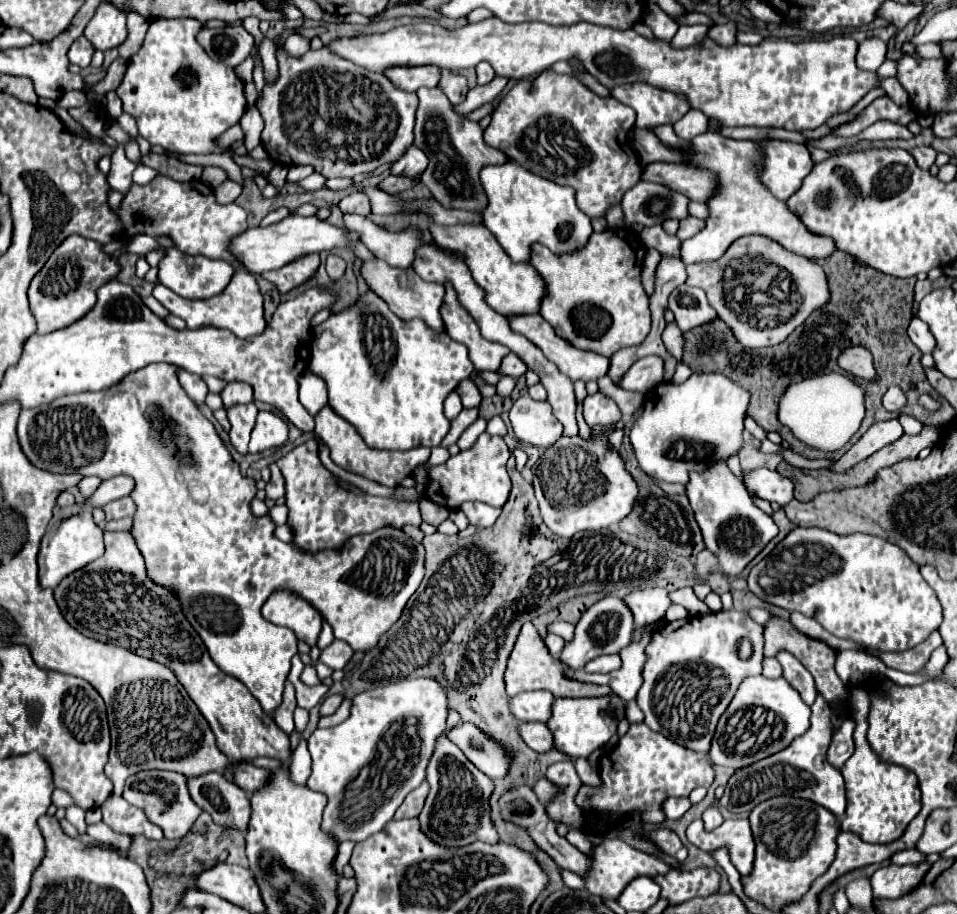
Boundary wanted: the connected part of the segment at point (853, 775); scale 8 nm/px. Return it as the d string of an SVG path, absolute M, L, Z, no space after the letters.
M859 682L849 688L849 708L857 726L853 734L855 754L841 768L841 774L845 778L845 788L847 788L847 810L841 828L849 832L857 832L865 842L885 844L901 836L901 832L913 820L921 804L917 796L917 780L913 780L913 774L905 772L905 768L901 766L881 762L867 746L865 732L867 732L869 704L871 704L871 694L865 688L865 684Z

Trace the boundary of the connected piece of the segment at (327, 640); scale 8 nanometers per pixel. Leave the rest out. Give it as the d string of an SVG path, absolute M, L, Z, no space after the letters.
M324 618L322 626L323 628L321 634L319 634L319 640L317 640L317 648L321 648L321 650L323 650L325 646L329 646L329 644L333 642L333 638L335 638L335 636L333 636L333 630L329 628L329 624L327 624L327 620Z

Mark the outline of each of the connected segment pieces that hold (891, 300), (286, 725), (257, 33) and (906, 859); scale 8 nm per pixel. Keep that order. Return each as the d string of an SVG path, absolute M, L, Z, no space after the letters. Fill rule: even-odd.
M839 250L829 258L817 260L817 264L821 264L821 268L827 274L831 300L829 304L825 304L825 308L813 312L807 318L807 322L801 324L801 328L797 328L783 344L757 348L757 350L745 348L733 338L731 330L721 320L715 320L713 324L693 328L685 334L687 344L683 352L683 362L691 366L693 372L721 372L727 378L735 380L741 388L751 390L749 416L755 418L757 424L763 426L767 432L771 430L779 432L783 436L783 442L787 442L791 450L807 458L819 458L823 456L823 452L805 446L805 442L797 440L787 426L779 424L777 418L779 400L791 384L797 384L809 376L839 372L837 358L849 346L865 346L873 354L875 370L879 374L877 384L867 384L867 382L861 384L865 388L865 418L855 436L863 436L867 428L877 420L885 420L889 416L899 416L899 414L909 414L917 418L921 424L939 424L935 418L937 414L927 412L917 404L917 398L923 390L929 392L933 398L935 398L935 390L929 386L925 370L921 366L921 356L923 356L921 350L907 336L907 326L913 320L915 278L895 278L877 272L869 266L859 264L849 252L843 250ZM891 384L899 384L907 394L907 406L895 414L885 412L881 406L881 398Z
M287 682L285 692L283 692L283 702L273 713L273 720L286 734L293 732L293 710L295 710L295 706L297 706L295 690L293 690L293 684Z
M253 16L247 17L242 21L242 26L248 31L251 32L253 35L255 41L255 45L257 48L257 55L259 55L259 46L261 41L264 39L263 33L260 31L259 28L260 20L258 18L255 18Z
M917 848L903 850L903 852L897 852L891 856L891 862L893 864L917 864L917 862L925 862L925 854L919 852Z

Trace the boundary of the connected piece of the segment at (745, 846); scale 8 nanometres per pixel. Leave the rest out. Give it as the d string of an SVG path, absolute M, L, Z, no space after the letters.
M695 820L687 828L687 840L705 852L719 846L729 846L731 862L741 874L749 874L753 868L755 842L753 842L749 820L725 820L713 832L707 832L703 828L703 820Z

